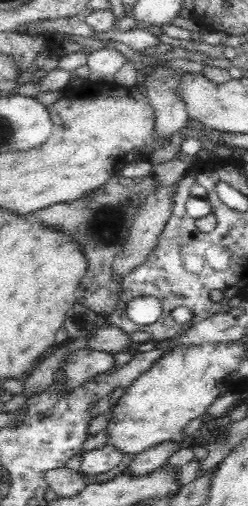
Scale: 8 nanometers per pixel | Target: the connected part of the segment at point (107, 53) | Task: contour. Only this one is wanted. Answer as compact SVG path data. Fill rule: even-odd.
M103 48L96 52L89 52L88 63L90 69L89 81L113 83L113 78L127 62L139 67L138 62L128 59L124 54L114 48Z

